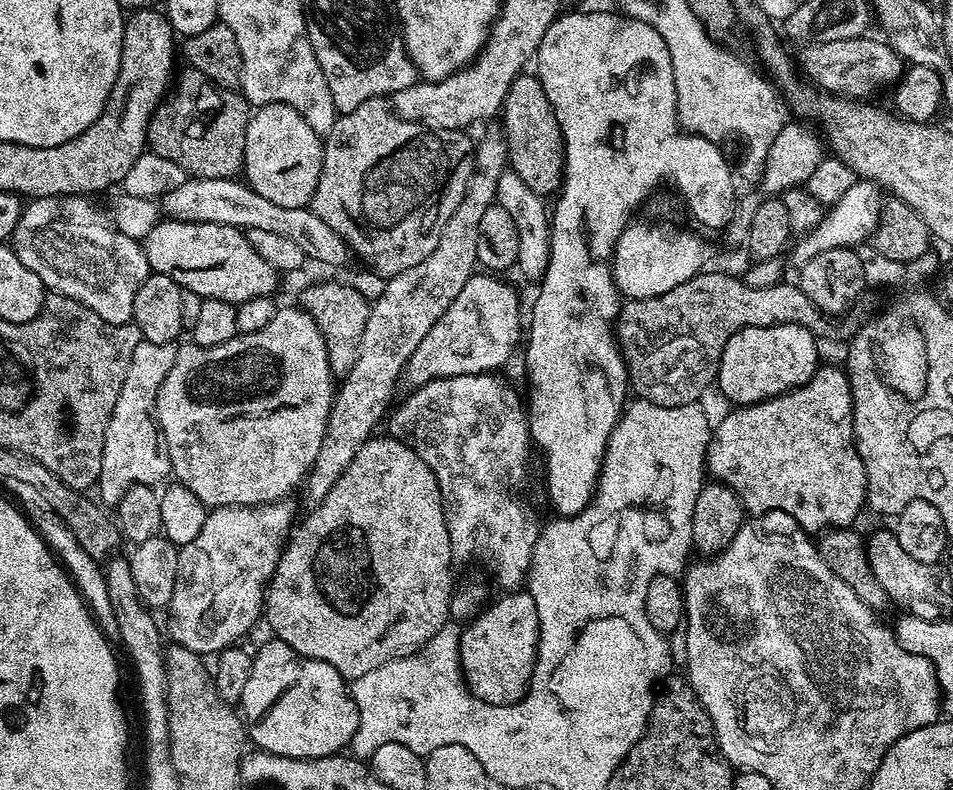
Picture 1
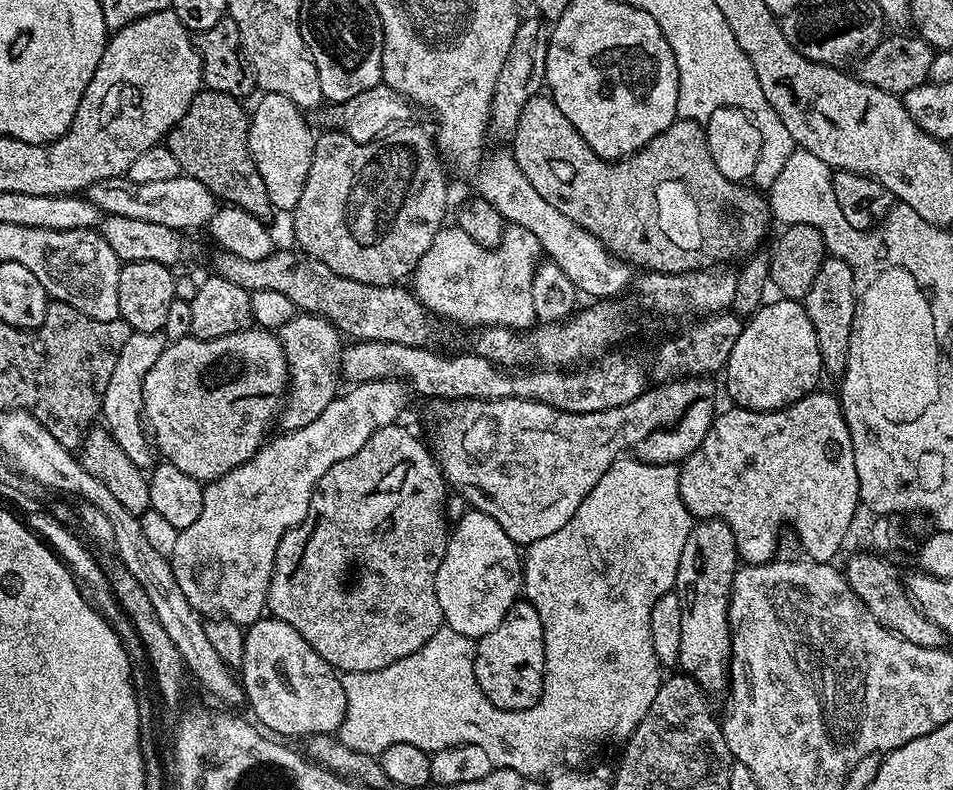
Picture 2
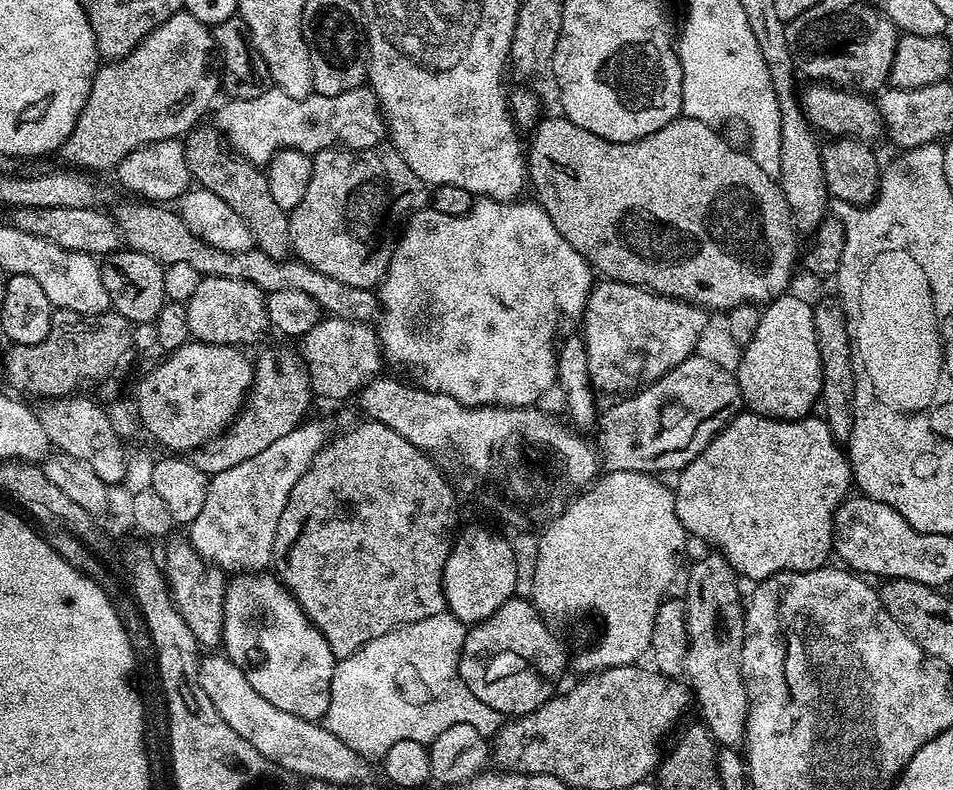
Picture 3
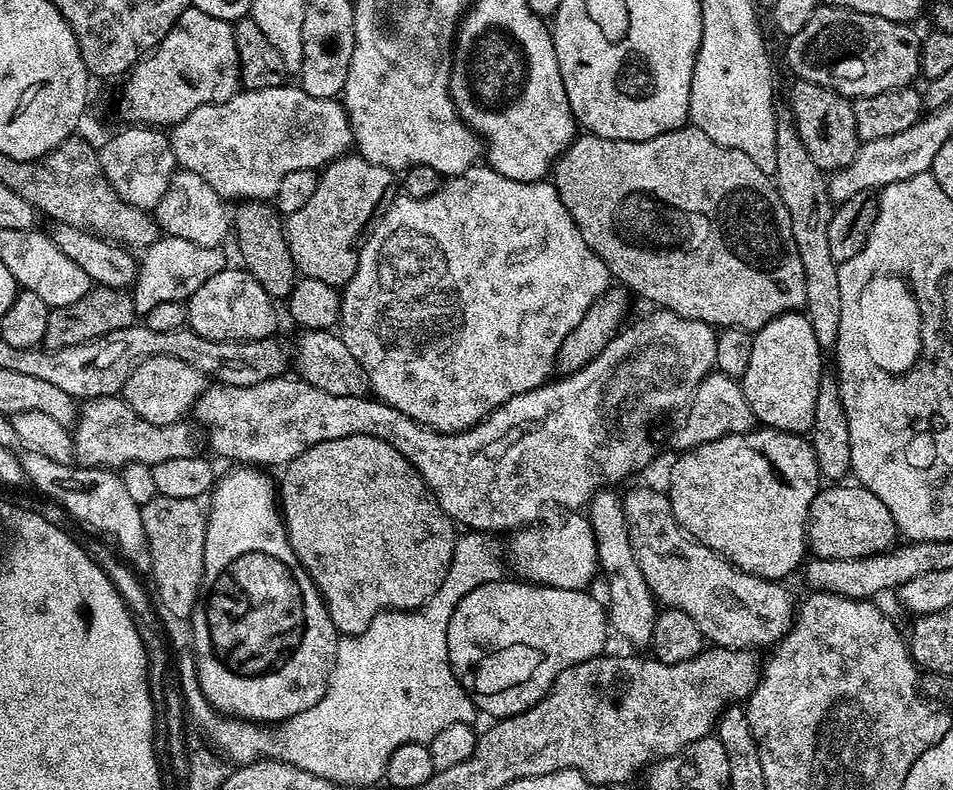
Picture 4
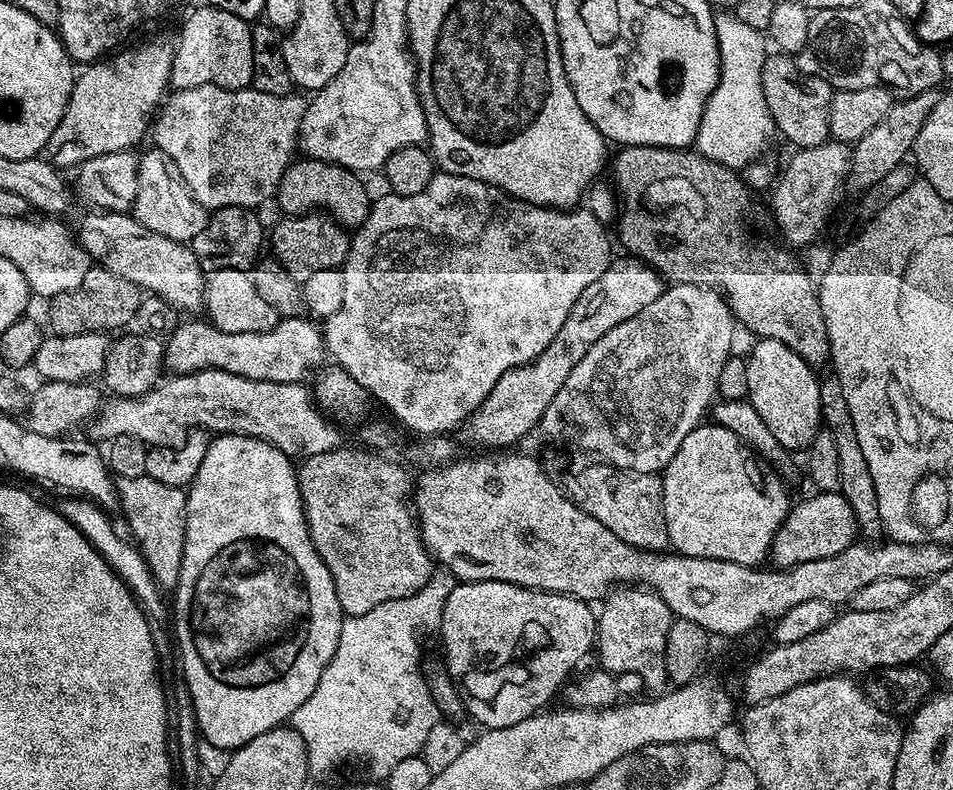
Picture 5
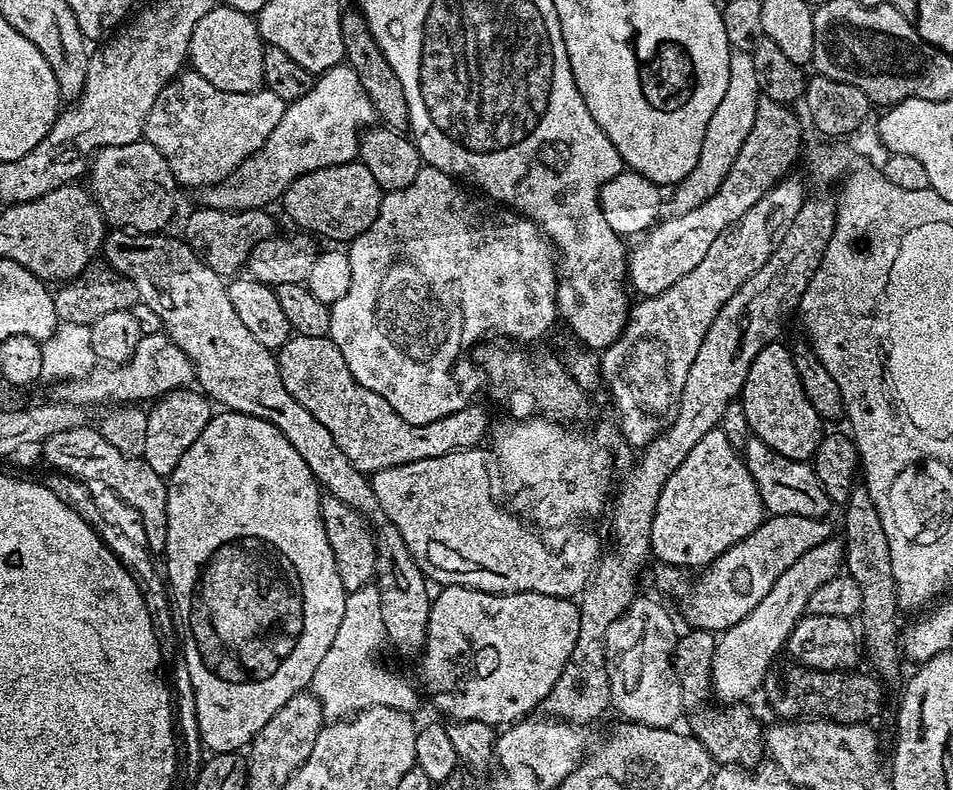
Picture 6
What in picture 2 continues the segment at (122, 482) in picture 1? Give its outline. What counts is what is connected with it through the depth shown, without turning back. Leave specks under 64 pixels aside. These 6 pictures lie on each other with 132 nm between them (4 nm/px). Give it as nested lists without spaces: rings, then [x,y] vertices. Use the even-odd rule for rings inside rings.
[[[161,331],[133,332],[126,340],[122,353],[118,356],[118,363],[114,366],[114,371],[110,376],[110,383],[102,406],[102,420],[112,437],[126,452],[126,456],[139,468],[145,470],[151,469],[155,465],[158,452],[152,445],[143,418],[142,386],[150,367],[154,366],[161,357],[167,345],[168,341]]]

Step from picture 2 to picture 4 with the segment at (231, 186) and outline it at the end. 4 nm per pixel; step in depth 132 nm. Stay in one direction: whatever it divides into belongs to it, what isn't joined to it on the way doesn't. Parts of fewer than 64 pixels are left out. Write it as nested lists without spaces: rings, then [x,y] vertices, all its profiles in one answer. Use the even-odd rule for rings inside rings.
[[[246,200],[237,203],[234,208],[234,240],[240,251],[242,267],[249,272],[271,296],[273,301],[287,301],[294,290],[298,279],[296,263],[290,258],[290,246],[284,237],[284,221],[281,213],[277,212],[271,203],[263,200]],[[236,208],[236,212],[235,212]]]

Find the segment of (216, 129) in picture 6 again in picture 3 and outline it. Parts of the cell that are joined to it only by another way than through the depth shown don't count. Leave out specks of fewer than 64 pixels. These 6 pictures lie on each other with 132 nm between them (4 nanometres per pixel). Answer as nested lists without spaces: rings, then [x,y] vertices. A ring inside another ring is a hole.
[[[272,86],[267,92],[258,94],[258,98],[228,100],[224,102],[224,105],[222,104],[219,105],[220,113],[216,116],[217,121],[215,120],[220,129],[220,135],[235,151],[257,166],[267,166],[276,153],[284,148],[293,148],[309,154],[315,154],[327,148],[335,148],[337,145],[345,148],[375,148],[386,136],[386,125],[384,114],[380,110],[380,101],[368,86],[346,90],[346,94],[337,96],[313,94],[301,100],[290,98],[290,94]]]

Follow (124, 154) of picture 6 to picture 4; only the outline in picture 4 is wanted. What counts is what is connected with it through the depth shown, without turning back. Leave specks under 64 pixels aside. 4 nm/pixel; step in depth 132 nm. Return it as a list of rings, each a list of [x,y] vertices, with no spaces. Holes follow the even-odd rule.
[[[180,170],[175,173],[169,188],[157,203],[154,215],[163,235],[186,238],[198,246],[218,248],[230,236],[230,212],[224,208],[227,208],[225,201],[220,199],[206,178],[198,178],[198,174]]]

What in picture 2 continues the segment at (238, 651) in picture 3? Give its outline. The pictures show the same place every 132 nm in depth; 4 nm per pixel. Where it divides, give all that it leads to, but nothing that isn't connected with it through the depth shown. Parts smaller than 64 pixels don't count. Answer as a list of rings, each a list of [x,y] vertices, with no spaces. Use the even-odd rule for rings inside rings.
[[[261,618],[247,625],[242,671],[247,707],[252,707],[259,723],[277,737],[326,736],[335,733],[344,721],[346,694],[341,677],[286,622]]]

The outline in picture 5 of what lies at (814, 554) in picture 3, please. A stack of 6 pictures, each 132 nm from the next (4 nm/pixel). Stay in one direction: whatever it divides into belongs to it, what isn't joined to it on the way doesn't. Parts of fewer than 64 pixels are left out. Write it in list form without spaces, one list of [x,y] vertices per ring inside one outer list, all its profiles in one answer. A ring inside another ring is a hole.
[[[701,422],[682,438],[678,454],[670,458],[662,473],[669,545],[681,556],[763,565],[790,507],[788,488],[780,476],[779,471],[761,463],[729,428]]]

